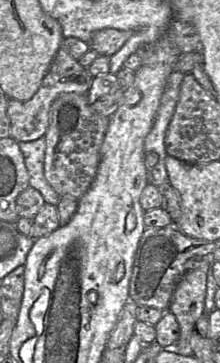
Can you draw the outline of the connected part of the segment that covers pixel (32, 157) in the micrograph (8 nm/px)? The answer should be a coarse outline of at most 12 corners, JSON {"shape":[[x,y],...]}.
{"shape":[[45,136],[18,142],[29,174],[29,186],[45,203],[61,197],[44,175]]}

